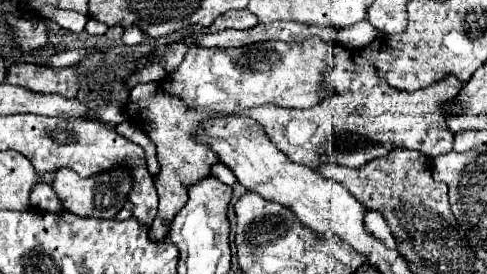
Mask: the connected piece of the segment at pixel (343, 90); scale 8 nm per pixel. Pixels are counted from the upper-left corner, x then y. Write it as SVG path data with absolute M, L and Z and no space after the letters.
M332 45L330 63L324 75L324 99L310 109L282 109L262 105L232 113L234 117L250 117L258 121L268 139L290 157L290 161L316 169L322 163L338 161L346 167L360 167L396 147L416 149L428 157L452 151L454 135L444 121L444 103L462 89L456 77L446 77L426 89L408 93L390 87L376 77L376 69L358 51Z

